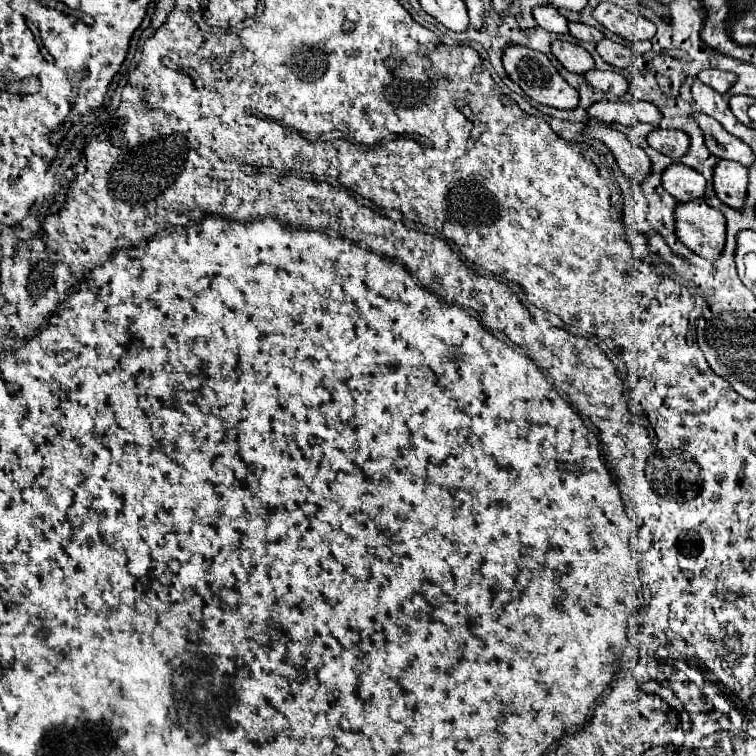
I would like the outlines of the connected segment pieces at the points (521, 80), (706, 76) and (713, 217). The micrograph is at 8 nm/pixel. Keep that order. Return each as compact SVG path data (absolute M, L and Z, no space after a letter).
M508 44L508 48L504 50L504 56L502 56L502 64L506 68L506 74L532 100L552 106L552 108L562 108L562 110L572 110L578 106L578 92L558 74L558 70L552 66L552 62L542 52L536 52L526 46L518 46L518 44Z
M702 70L698 74L698 80L704 82L706 86L714 88L720 94L726 94L728 88L736 84L736 76L732 72L722 72L722 70Z
M690 200L676 204L676 236L678 240L706 260L716 260L724 250L726 218L720 210L708 206L704 200Z

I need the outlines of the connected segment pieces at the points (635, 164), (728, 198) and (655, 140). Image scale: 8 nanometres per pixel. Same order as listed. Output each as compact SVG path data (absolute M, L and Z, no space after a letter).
M586 126L584 134L600 140L610 148L618 168L634 182L642 182L650 174L650 158L638 144L630 144L628 138L608 126Z
M730 160L716 162L714 192L724 204L728 204L736 210L744 208L746 188L748 188L748 170L742 164L736 164Z
M656 126L648 134L648 144L666 156L672 156L672 160L676 162L680 156L684 156L684 152L688 152L690 138L680 130L664 130Z

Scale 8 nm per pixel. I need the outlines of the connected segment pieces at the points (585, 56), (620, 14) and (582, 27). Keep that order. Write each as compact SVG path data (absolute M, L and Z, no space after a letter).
M554 40L552 42L552 54L570 72L584 74L584 72L594 68L592 56L582 46L576 46L576 44L570 44L570 42L564 42L564 40Z
M610 2L598 4L594 10L594 18L604 28L626 38L628 42L650 40L656 34L656 26L648 18L644 18L640 14L632 14L616 4L610 4Z
M570 22L568 24L570 26L570 34L574 36L574 38L578 38L578 40L584 40L584 42L600 42L602 38L604 38L604 34L600 32L600 30L596 30L596 28L592 28L592 26L586 26L586 24L582 24L582 22Z

